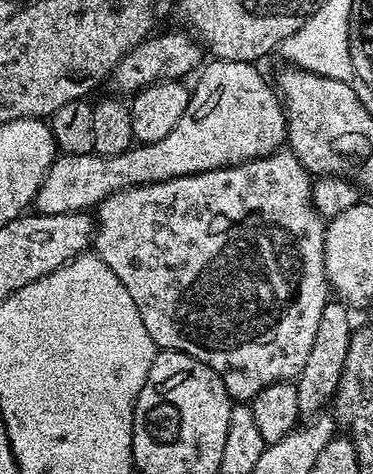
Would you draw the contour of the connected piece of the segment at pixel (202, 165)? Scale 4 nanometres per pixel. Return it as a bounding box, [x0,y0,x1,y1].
[34,58,287,215]

